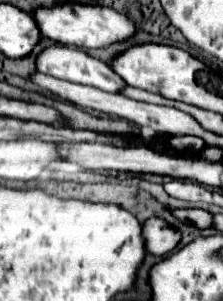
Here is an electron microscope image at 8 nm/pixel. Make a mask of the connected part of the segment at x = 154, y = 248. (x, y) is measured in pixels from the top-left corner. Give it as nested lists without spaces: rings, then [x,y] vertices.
[[[148,218],[142,224],[142,236],[144,236],[146,252],[156,256],[170,254],[180,240],[180,232],[162,218]]]

